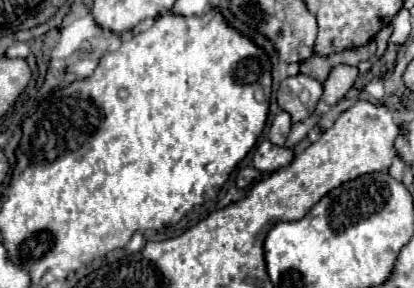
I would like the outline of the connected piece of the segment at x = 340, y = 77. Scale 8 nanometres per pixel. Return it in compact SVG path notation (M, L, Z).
M338 65L330 71L328 79L324 81L324 93L322 93L322 101L328 105L336 105L346 91L354 85L358 77L358 69L350 67L350 65Z

